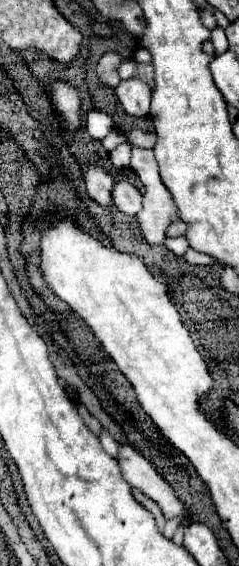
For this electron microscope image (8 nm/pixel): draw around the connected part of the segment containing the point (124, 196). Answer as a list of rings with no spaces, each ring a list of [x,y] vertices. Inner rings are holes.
[[[119,180],[113,184],[111,198],[113,198],[115,208],[123,214],[135,216],[141,210],[141,192],[127,180]]]

